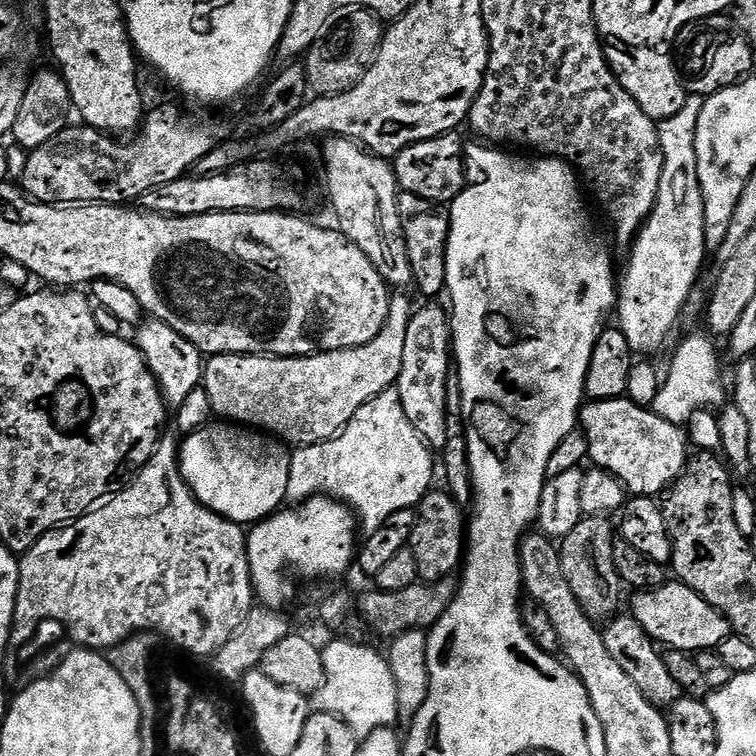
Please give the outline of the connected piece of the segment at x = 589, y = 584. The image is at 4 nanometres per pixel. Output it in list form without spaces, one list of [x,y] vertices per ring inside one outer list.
[[[584,516],[558,544],[566,582],[570,582],[570,590],[574,590],[574,598],[578,598],[582,610],[586,610],[589,618],[597,622],[607,621],[621,611],[622,581],[616,569],[614,524],[610,521],[602,516]]]

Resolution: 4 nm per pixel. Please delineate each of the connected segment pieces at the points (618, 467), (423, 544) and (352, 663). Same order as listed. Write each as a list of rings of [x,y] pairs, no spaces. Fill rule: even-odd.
[[[629,398],[619,400],[588,400],[578,413],[579,427],[588,439],[588,460],[595,467],[606,470],[612,476],[617,476],[620,483],[632,496],[659,497],[684,472],[688,465],[688,436],[679,424],[662,418],[653,412],[651,407],[635,404]]]
[[[429,490],[418,505],[416,525],[408,539],[408,547],[414,554],[414,563],[418,565],[420,580],[446,580],[453,575],[452,571],[459,569],[462,564],[462,557],[466,551],[466,512],[447,490]]]
[[[332,640],[328,645],[323,645],[322,666],[324,681],[322,686],[318,686],[318,690],[310,696],[310,704],[315,711],[329,712],[342,718],[342,722],[346,722],[346,726],[350,726],[350,730],[354,730],[358,738],[374,734],[374,730],[379,728],[393,727],[397,723],[398,689],[394,686],[394,674],[390,674],[388,661],[381,653],[379,656],[374,649],[355,644],[352,640]]]

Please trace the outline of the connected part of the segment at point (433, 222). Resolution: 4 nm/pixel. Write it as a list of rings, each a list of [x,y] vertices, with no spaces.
[[[400,192],[400,221],[402,234],[406,242],[406,254],[410,258],[412,284],[424,298],[436,298],[448,286],[446,278],[446,254],[448,253],[448,235],[452,229],[452,217],[443,203],[418,198],[418,194]]]

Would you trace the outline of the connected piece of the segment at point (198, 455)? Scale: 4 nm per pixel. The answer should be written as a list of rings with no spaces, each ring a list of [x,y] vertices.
[[[209,422],[197,432],[187,433],[180,445],[180,473],[195,494],[196,501],[241,526],[260,523],[288,500],[286,486],[290,482],[291,461],[292,452],[279,439],[228,422]]]

